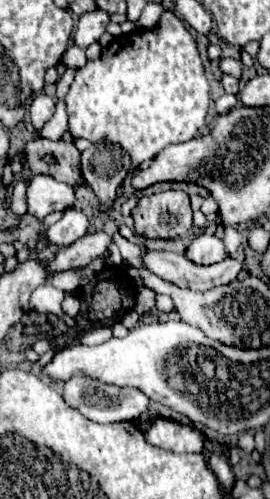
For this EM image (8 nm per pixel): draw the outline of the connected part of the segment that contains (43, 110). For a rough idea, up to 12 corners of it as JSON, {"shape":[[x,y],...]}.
{"shape":[[48,95],[34,97],[30,121],[40,131],[54,115]]}

